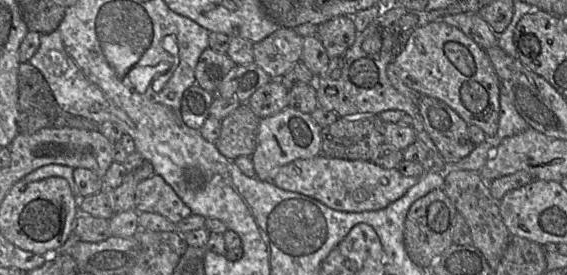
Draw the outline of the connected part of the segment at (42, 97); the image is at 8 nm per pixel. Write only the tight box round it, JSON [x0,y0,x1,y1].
[17,63,98,135]

